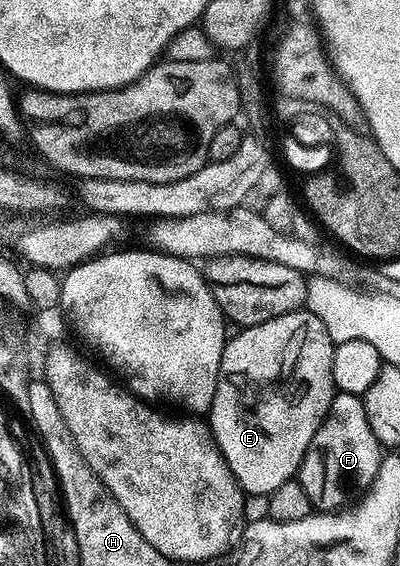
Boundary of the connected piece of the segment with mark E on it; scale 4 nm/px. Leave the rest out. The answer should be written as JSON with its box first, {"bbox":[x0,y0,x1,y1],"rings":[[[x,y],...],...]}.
{"bbox":[209,310,337,498],"rings":[[[306,310],[281,314],[277,318],[269,318],[269,322],[261,322],[257,326],[239,328],[236,333],[236,336],[234,333],[228,339],[223,351],[219,381],[217,382],[217,394],[213,394],[213,402],[209,413],[209,427],[211,435],[215,437],[215,445],[221,450],[221,454],[225,458],[229,470],[234,474],[239,487],[243,489],[244,493],[251,495],[252,492],[255,496],[266,498],[270,496],[273,490],[277,490],[277,486],[281,486],[298,473],[301,462],[313,442],[313,434],[317,434],[321,422],[329,414],[329,406],[333,402],[337,391],[333,382],[333,354],[335,353],[336,344],[329,338],[329,333],[325,331],[321,318],[317,318],[312,312]]]}

